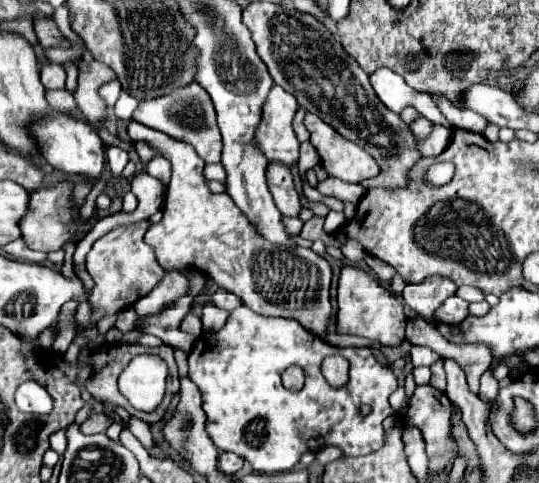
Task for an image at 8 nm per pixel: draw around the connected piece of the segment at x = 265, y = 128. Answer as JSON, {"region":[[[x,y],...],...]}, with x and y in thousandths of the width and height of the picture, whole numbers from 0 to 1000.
{"region":[[[506,176],[473,280],[473,296],[499,333],[525,333],[540,346],[555,329],[555,292],[540,263],[551,222],[544,197]]]}

